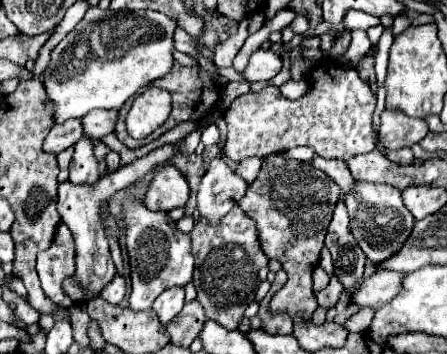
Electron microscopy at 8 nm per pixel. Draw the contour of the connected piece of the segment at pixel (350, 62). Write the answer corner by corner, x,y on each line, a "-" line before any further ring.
354,30
354,32
352,32
350,48
348,48
348,52
340,58
340,62
342,62
344,66
356,66
358,60
368,54
370,46
372,46
372,42
368,40
366,32
364,32
364,30

